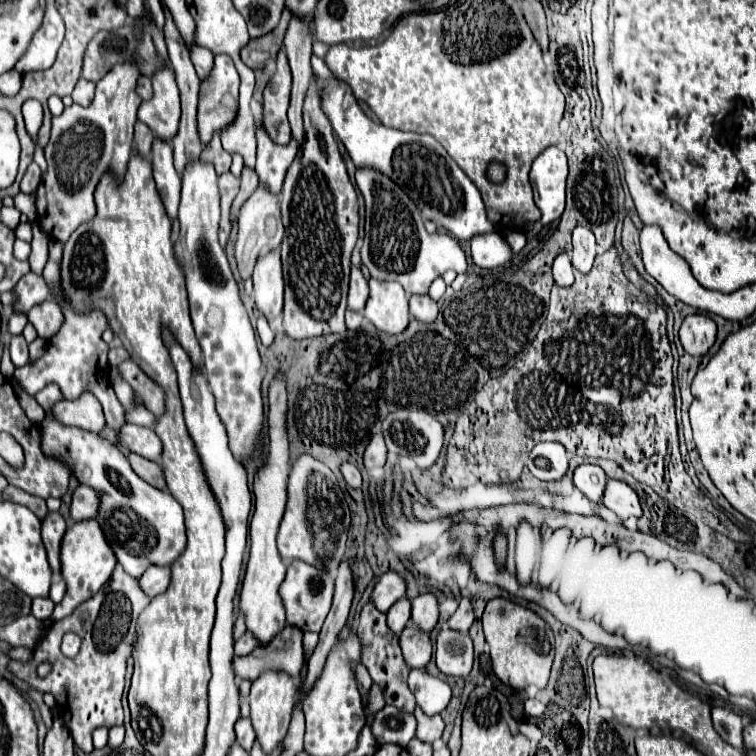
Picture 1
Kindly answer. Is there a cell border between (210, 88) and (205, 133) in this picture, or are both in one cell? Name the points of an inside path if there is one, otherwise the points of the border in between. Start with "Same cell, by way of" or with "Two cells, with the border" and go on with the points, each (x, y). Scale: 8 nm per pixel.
Same cell, by way of (201, 111)

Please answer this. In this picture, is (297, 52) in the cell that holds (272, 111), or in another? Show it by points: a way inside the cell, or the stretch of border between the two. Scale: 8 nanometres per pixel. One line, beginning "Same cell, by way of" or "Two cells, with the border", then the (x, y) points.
Two cells, with the border (283, 47), (286, 48), (288, 64), (292, 73), (290, 105), (287, 111), (288, 120), (291, 128), (292, 140)

